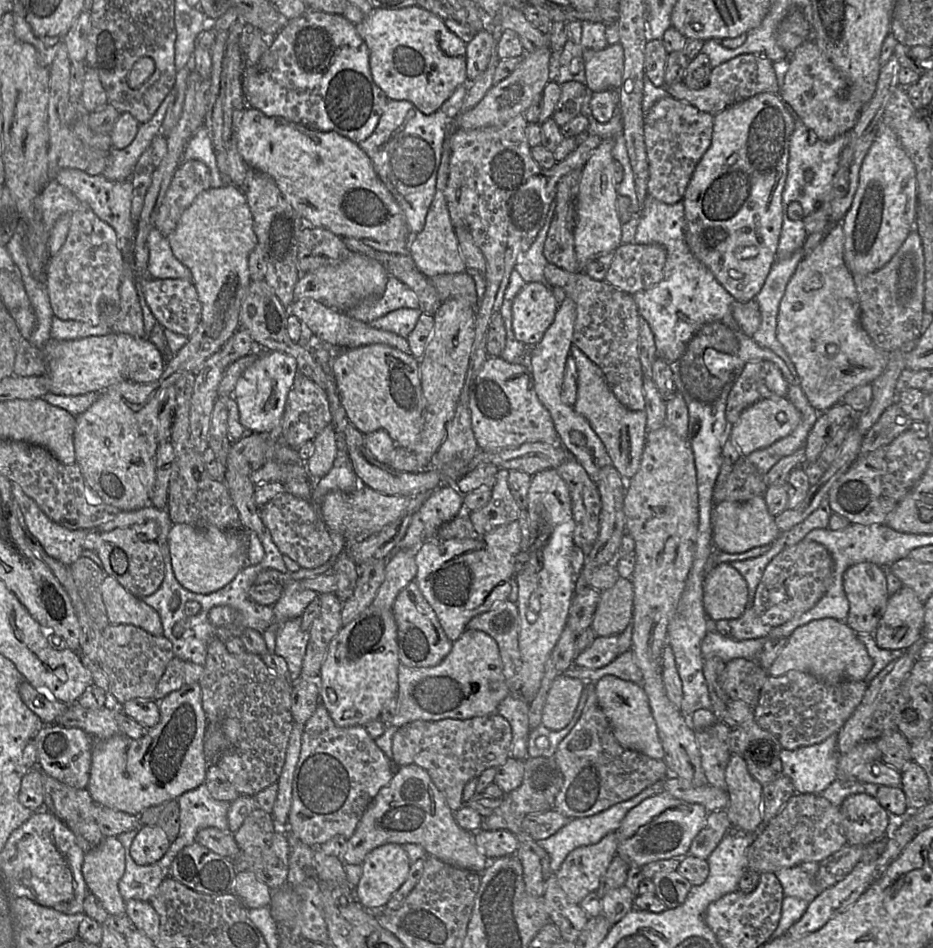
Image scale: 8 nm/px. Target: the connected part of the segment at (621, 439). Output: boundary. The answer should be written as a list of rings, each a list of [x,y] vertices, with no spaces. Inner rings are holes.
[[[576,345],[571,346],[570,354],[577,367],[577,399],[573,408],[589,422],[603,442],[613,466],[628,481],[638,471],[645,447],[646,412],[632,411],[623,406],[608,386],[603,371]]]

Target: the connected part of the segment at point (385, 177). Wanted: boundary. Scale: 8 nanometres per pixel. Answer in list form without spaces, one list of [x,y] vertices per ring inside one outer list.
[[[388,100],[373,133],[358,143],[402,209],[410,235],[416,235],[424,229],[436,192],[438,169],[450,121],[441,109],[425,115],[407,100]]]

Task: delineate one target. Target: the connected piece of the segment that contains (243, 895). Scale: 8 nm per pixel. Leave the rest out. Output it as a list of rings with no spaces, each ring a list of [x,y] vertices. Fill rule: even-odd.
[[[250,870],[236,873],[233,893],[239,897],[247,909],[268,906],[272,898],[272,890],[259,881]]]

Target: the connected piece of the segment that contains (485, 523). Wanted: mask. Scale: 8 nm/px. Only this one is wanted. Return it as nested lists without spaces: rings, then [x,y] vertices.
[[[504,468],[498,470],[489,502],[483,508],[468,513],[478,535],[518,520],[521,509],[509,489],[508,472]]]

